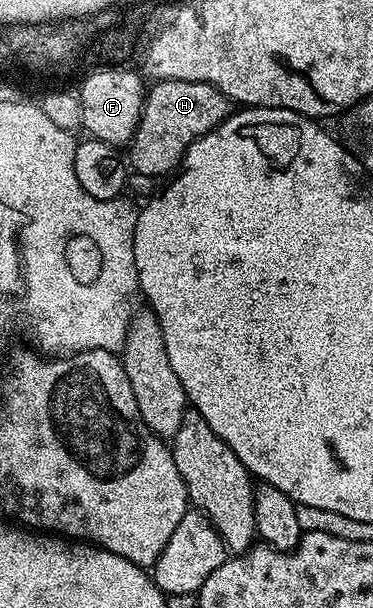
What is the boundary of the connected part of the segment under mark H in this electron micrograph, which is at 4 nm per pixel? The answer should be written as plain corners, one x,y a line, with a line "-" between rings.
159,80
149,85
142,101
142,117
128,145
128,164
142,176
173,173
182,163
186,148
204,134
226,121
232,111
231,101
222,92
204,82

